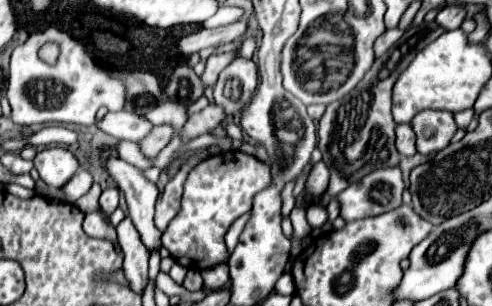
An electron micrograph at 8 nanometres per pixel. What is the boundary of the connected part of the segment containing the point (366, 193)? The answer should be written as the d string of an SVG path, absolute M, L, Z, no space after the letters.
M400 168L374 170L358 184L348 186L344 194L338 194L340 216L346 222L352 222L396 210L396 206L402 204L404 188Z

